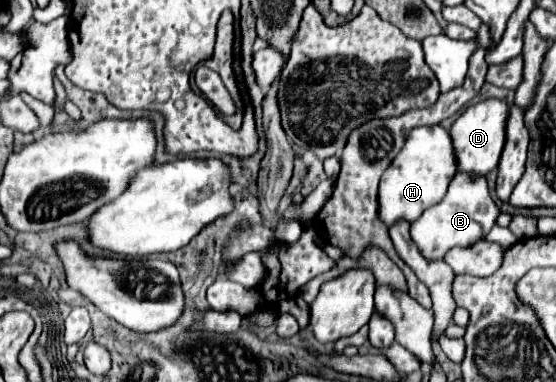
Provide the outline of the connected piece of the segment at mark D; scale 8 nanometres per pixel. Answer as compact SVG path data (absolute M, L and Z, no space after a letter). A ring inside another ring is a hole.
M487 98L479 104L469 106L451 126L449 136L453 142L457 170L469 176L487 176L499 164L499 156L505 144L505 120L507 120L509 106L503 100Z

